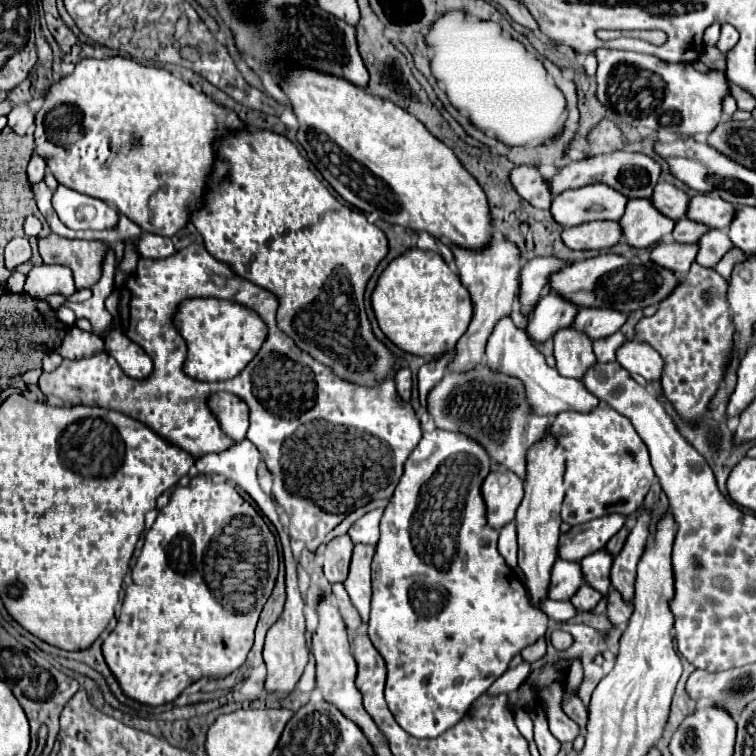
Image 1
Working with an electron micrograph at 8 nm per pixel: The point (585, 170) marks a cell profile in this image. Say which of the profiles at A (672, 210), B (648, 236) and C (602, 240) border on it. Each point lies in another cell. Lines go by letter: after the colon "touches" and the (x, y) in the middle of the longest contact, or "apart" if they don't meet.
A: touches (653, 188)
B: touches (640, 197)
C: apart

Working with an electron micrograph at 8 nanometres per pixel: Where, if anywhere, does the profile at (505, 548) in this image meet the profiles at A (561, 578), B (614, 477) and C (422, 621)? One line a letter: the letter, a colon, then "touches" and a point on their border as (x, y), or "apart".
A: apart
B: apart
C: touches (500, 553)

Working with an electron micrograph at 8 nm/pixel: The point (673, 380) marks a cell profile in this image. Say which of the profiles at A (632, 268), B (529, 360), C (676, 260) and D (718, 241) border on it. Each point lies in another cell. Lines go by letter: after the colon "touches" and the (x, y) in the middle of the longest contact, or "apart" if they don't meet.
A: touches (671, 292)
B: apart
C: touches (689, 269)
D: touches (703, 266)

